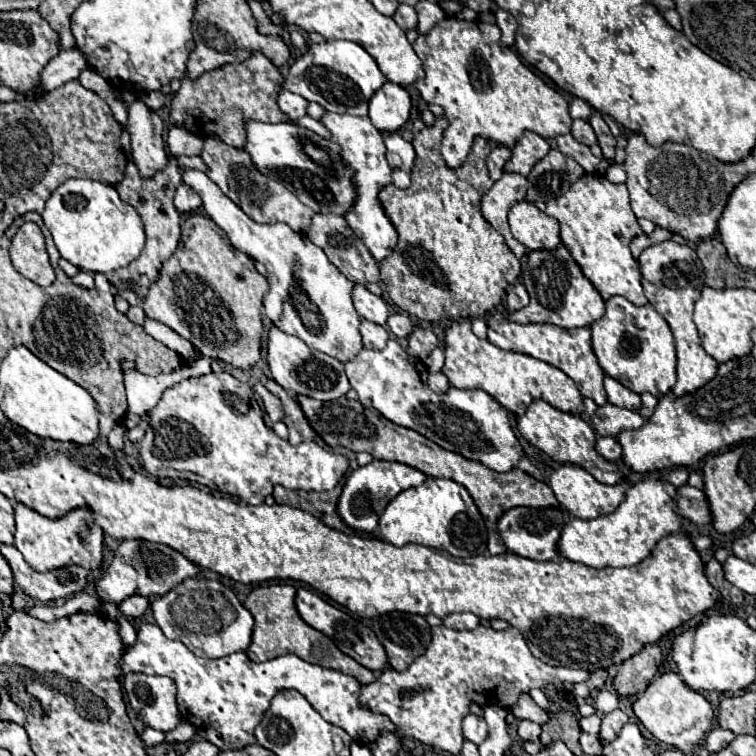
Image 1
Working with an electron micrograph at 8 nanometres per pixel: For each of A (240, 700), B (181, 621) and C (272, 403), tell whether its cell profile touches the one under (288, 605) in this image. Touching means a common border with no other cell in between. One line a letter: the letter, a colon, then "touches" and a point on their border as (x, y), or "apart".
A: touches (307, 662)
B: touches (253, 623)
C: apart

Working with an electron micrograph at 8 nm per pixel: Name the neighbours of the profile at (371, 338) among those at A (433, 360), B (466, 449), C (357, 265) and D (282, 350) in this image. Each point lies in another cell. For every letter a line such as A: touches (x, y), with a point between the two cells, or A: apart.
A: apart
B: touches (378, 349)
C: apart
D: apart

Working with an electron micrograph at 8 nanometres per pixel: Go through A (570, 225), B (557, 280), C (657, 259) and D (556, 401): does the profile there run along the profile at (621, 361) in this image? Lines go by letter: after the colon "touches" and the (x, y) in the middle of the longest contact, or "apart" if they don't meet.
A: touches (627, 300)
B: touches (601, 317)
C: touches (673, 340)
D: apart

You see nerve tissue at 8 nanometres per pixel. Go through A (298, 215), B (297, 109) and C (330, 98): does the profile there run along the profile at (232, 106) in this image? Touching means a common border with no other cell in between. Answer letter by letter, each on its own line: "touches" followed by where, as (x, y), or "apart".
A: touches (223, 143)
B: touches (280, 108)
C: touches (284, 79)

